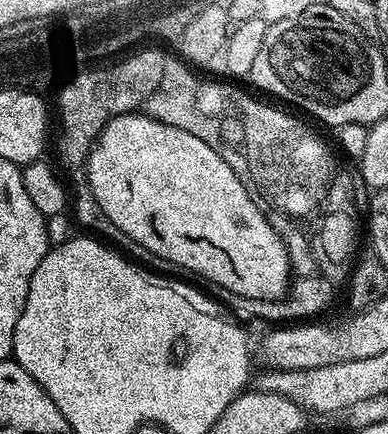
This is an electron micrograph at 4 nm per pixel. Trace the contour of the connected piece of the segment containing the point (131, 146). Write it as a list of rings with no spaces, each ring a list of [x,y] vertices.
[[[141,112],[117,114],[115,118],[111,118],[106,123],[106,127],[94,139],[84,163],[84,177],[89,182],[92,196],[99,208],[104,212],[104,216],[108,216],[108,220],[112,220],[112,224],[116,224],[116,228],[120,228],[120,232],[124,232],[127,240],[133,245],[144,247],[149,254],[155,254],[157,258],[171,262],[179,271],[191,270],[196,277],[203,278],[206,284],[210,286],[228,288],[228,292],[236,292],[236,296],[248,296],[256,300],[281,298],[291,285],[290,257],[280,240],[280,236],[275,232],[267,211],[262,211],[250,199],[251,191],[240,180],[240,176],[236,176],[236,172],[232,172],[232,168],[228,168],[228,164],[224,164],[224,160],[220,160],[220,156],[216,156],[216,152],[212,152],[212,148],[208,148],[208,144],[204,144],[204,140],[192,136],[192,132],[184,132],[184,128],[164,124],[160,120]]]

